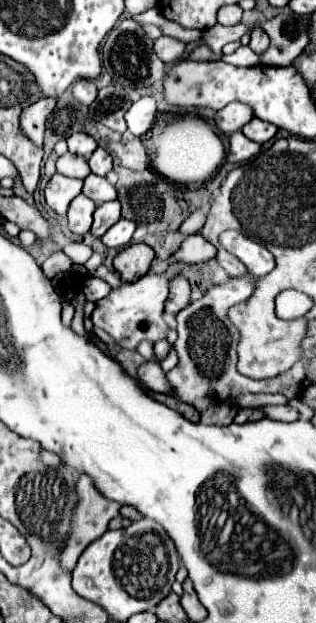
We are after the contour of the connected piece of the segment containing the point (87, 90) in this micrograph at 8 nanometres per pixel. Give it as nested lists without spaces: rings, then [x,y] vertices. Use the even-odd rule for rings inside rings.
[[[81,79],[77,83],[73,83],[73,95],[77,101],[81,101],[83,105],[91,105],[97,97],[97,87],[93,79]]]

